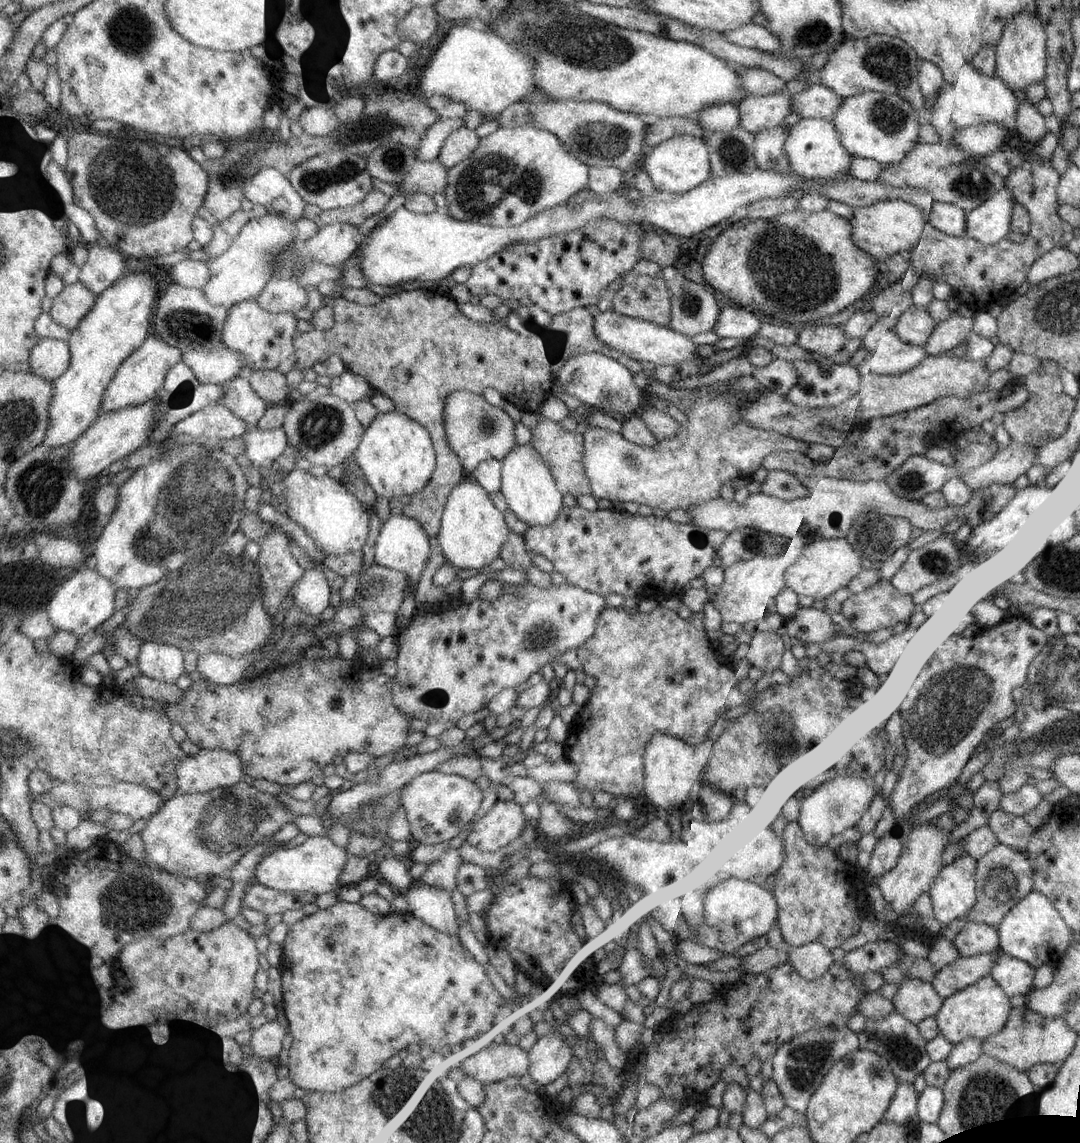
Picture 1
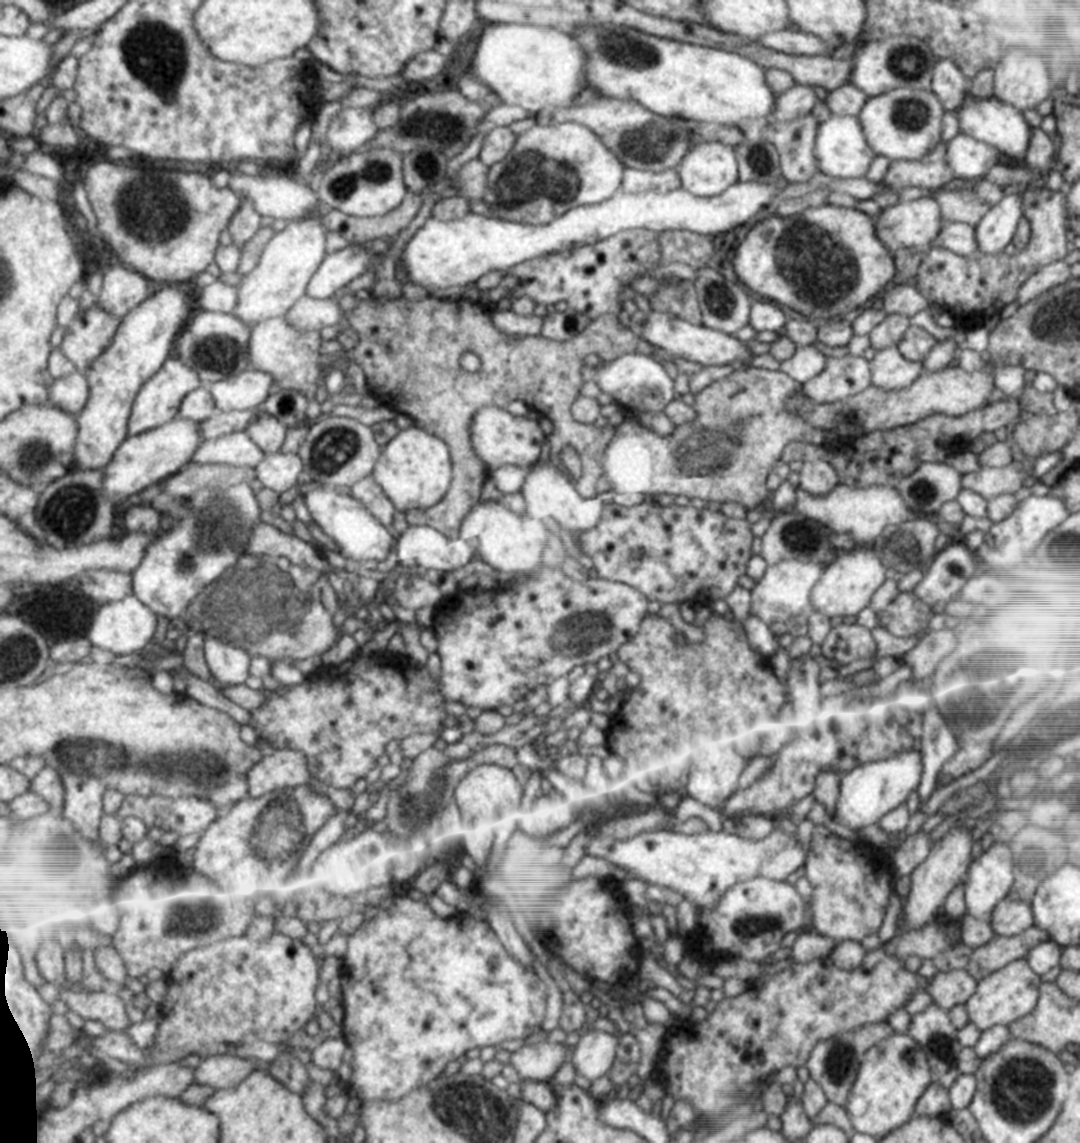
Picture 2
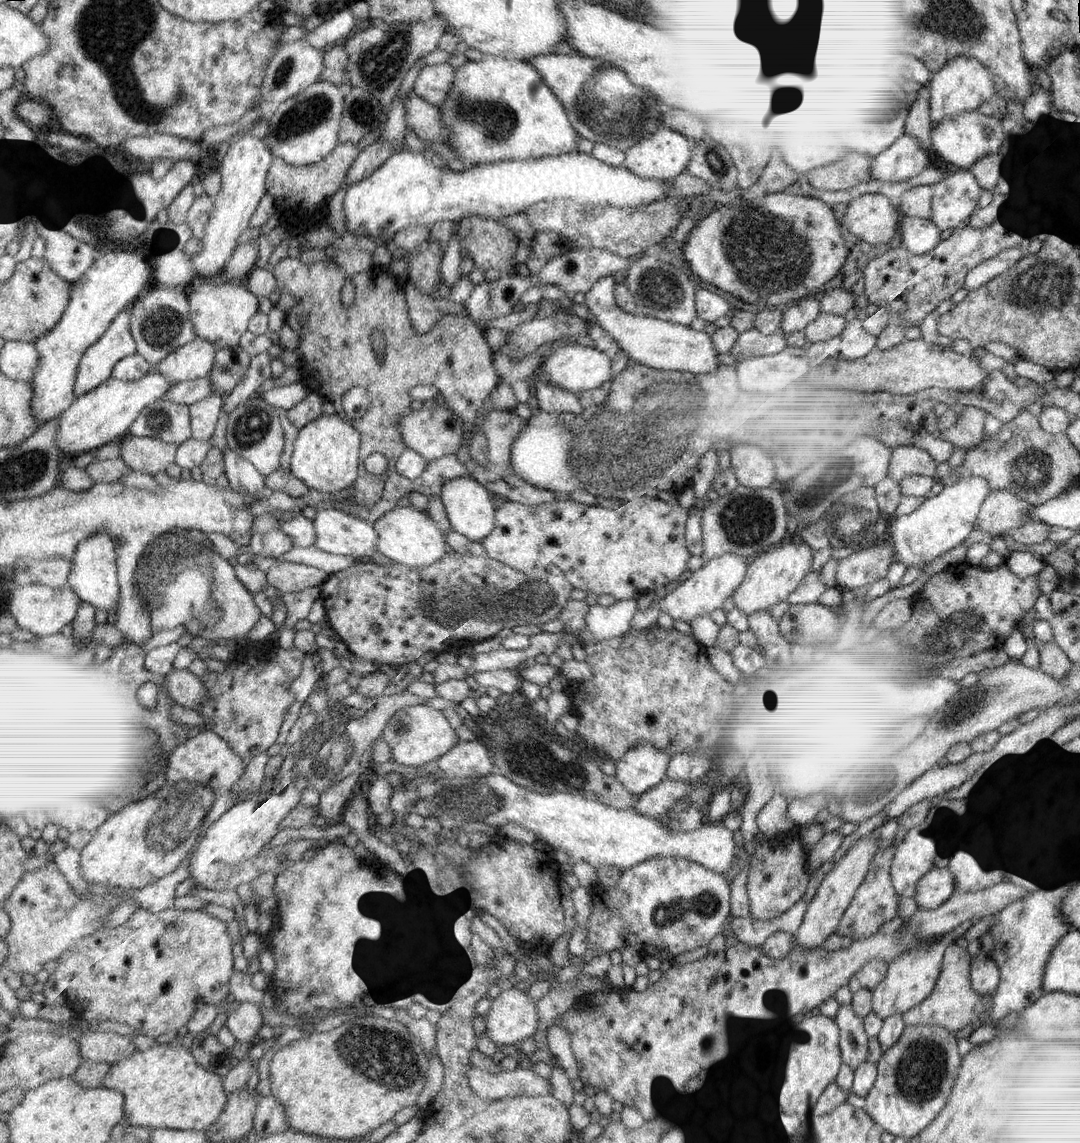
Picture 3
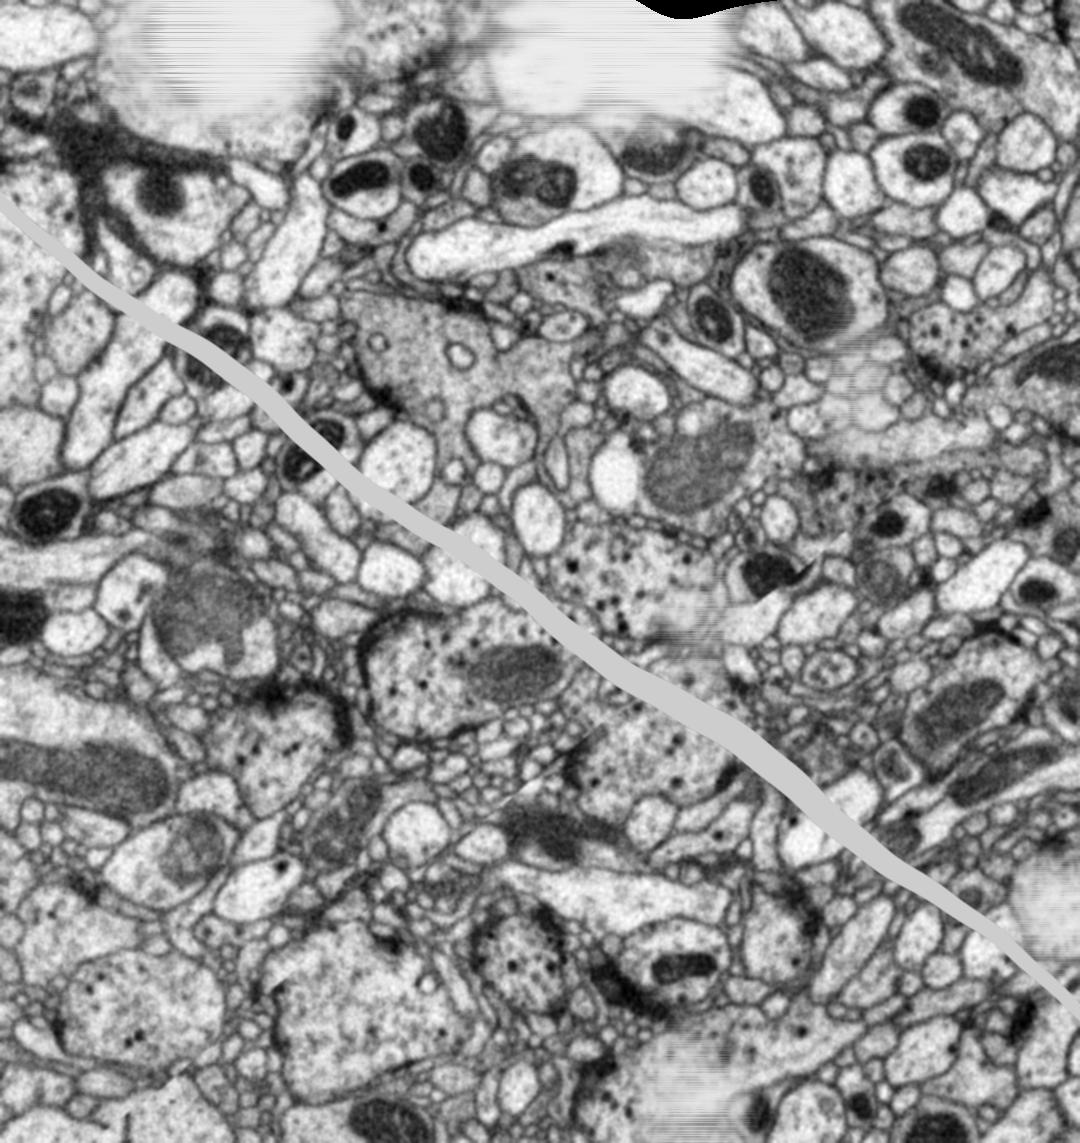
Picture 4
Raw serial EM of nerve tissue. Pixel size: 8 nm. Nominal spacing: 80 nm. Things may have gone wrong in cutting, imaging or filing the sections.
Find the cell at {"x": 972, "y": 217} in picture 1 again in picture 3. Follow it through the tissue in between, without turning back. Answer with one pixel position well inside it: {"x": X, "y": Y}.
{"x": 955, "y": 197}

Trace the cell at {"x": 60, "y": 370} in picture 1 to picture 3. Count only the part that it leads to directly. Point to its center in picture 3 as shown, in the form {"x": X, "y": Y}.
{"x": 19, "y": 360}

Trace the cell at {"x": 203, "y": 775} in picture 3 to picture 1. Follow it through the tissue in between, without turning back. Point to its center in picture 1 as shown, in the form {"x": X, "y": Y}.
{"x": 215, "y": 769}

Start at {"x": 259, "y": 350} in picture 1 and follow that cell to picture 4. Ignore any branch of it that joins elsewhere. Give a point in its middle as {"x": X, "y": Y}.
{"x": 280, "y": 336}

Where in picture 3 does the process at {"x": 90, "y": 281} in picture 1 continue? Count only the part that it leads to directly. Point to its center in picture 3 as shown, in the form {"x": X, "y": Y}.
{"x": 71, "y": 258}

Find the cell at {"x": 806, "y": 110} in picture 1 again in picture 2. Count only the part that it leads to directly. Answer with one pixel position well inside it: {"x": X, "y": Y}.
{"x": 848, "y": 100}

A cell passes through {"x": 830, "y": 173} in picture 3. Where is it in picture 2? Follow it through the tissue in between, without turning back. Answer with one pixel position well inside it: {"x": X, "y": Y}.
{"x": 932, "y": 171}

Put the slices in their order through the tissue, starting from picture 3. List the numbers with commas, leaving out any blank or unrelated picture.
3, 4, 2, 1

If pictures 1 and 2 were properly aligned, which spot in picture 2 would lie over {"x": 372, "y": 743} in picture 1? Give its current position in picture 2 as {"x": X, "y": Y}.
{"x": 422, "y": 731}

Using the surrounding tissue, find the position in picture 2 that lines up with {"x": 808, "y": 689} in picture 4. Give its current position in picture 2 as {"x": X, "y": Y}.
{"x": 836, "y": 663}

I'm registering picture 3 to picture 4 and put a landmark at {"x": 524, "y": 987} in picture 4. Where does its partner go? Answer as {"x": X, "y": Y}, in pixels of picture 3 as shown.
{"x": 518, "y": 914}

